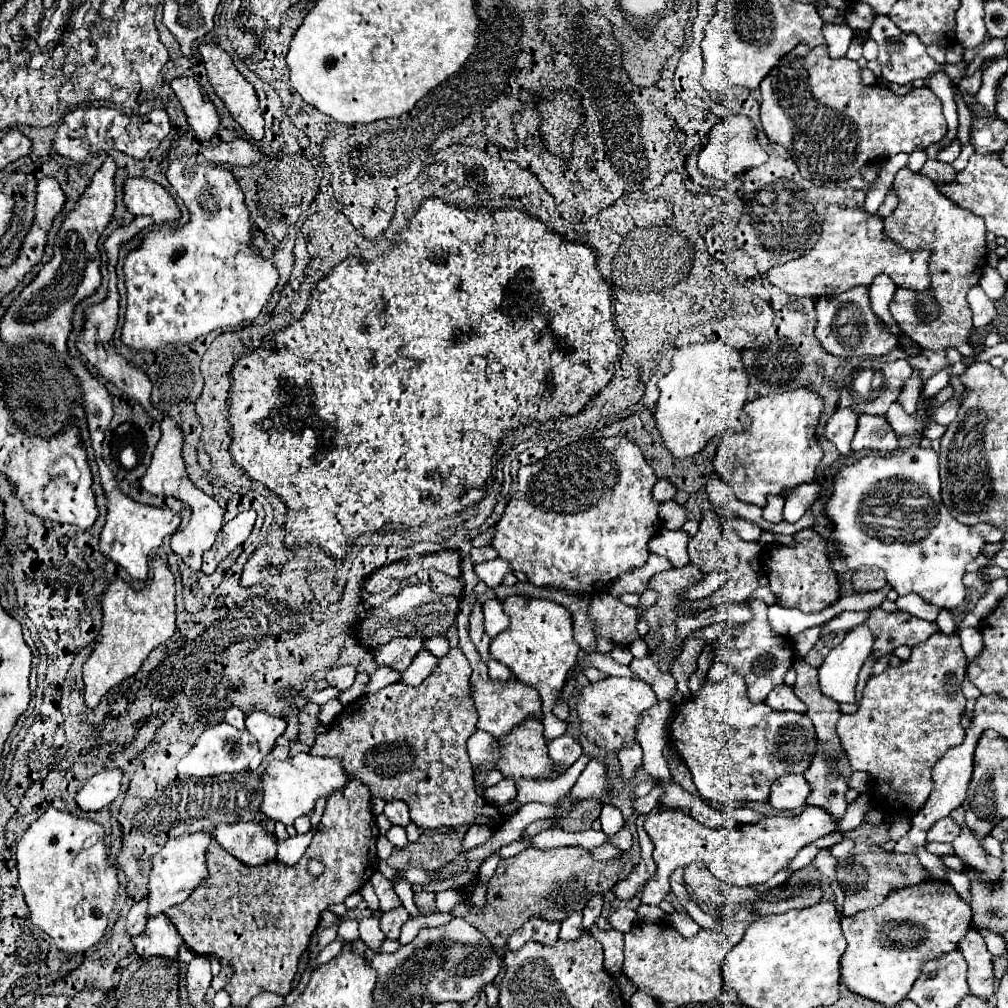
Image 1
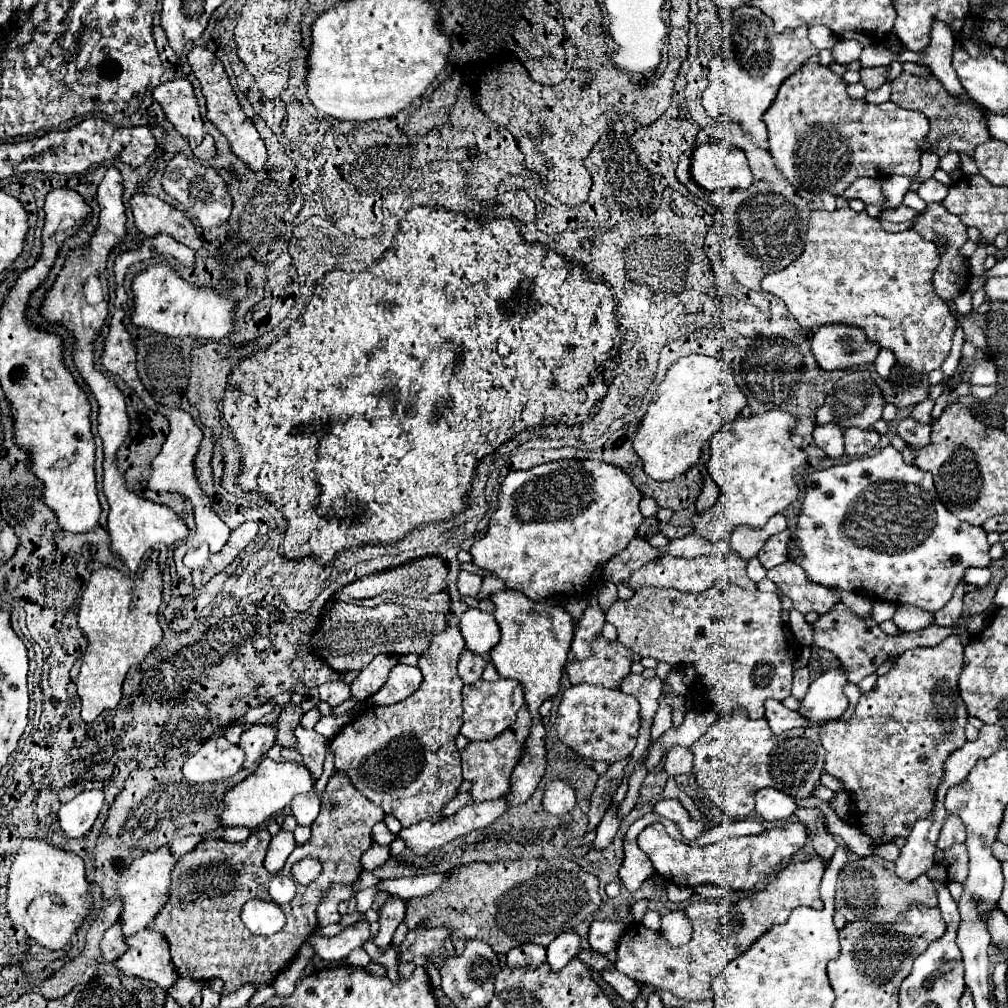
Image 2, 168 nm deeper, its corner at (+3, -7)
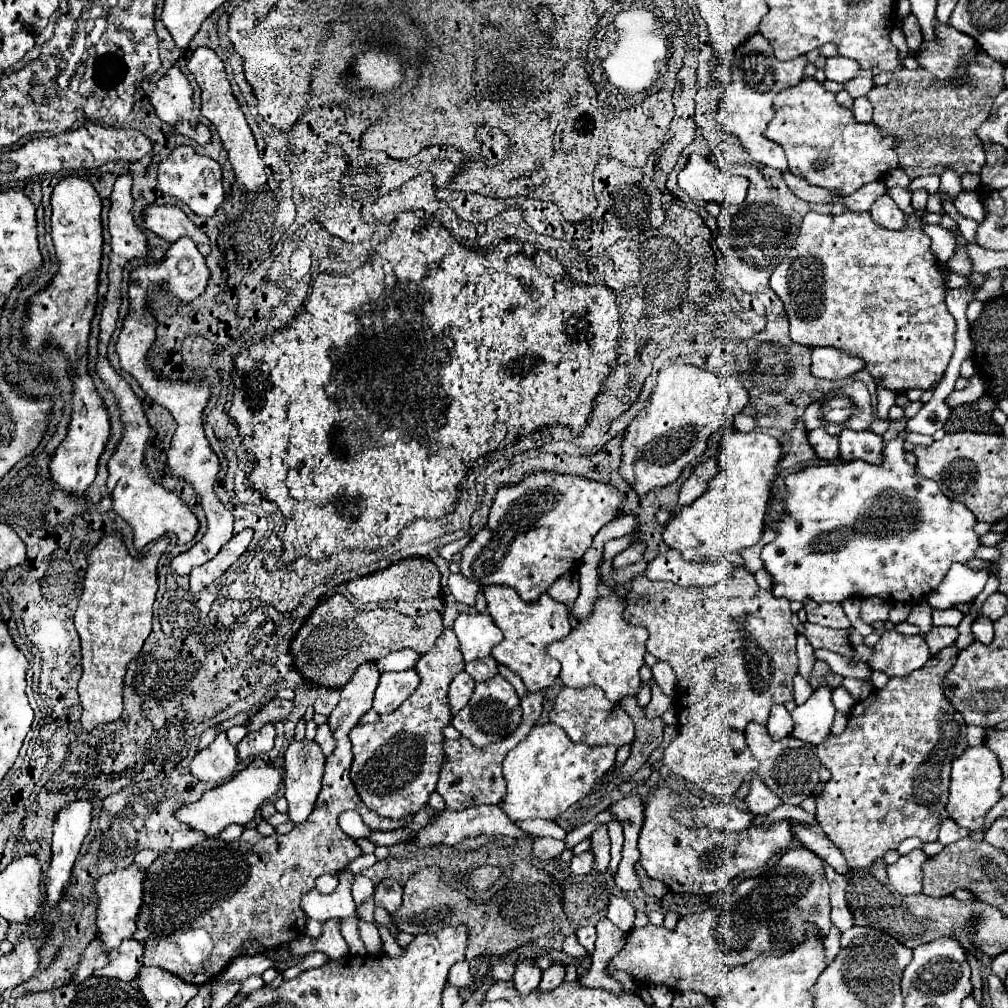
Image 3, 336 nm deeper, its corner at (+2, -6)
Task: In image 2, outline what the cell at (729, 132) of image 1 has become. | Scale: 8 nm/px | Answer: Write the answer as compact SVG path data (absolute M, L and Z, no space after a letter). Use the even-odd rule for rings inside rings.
M725 141L699 145L693 153L689 175L693 183L709 193L719 189L725 193L747 189L753 183L753 175L743 151L727 145Z

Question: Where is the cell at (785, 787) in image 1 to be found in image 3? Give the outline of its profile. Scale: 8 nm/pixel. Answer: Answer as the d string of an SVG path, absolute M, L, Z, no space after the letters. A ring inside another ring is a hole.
M754 778L746 804L752 814L768 814L774 808L778 808L778 804L782 804L782 800L778 800L778 796L770 788L766 788L766 784L760 778Z

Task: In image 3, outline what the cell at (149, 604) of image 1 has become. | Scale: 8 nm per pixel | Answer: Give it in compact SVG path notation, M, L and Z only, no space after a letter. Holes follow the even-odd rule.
M110 534L88 554L90 566L84 592L74 614L74 624L82 640L82 678L78 682L78 694L84 710L82 726L86 730L102 722L114 722L122 714L126 668L152 632L152 604L158 590L156 570L166 544L168 538L158 540L144 556L130 556L124 552L120 536Z

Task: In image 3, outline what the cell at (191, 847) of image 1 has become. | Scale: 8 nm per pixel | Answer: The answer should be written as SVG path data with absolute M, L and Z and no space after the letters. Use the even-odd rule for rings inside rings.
M130 864L128 868L104 874L96 882L96 894L100 898L100 904L98 904L98 936L104 940L106 950L120 946L122 940L134 936L138 912L142 908L144 880L146 880L146 870L140 868L138 864Z

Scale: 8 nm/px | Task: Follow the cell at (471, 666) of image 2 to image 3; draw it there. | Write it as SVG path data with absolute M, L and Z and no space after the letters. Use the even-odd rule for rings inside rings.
M466 670L458 672L458 676L454 676L452 684L450 684L450 706L452 706L452 714L456 714L460 708L464 708L474 692L476 682L470 680L470 676L466 676Z

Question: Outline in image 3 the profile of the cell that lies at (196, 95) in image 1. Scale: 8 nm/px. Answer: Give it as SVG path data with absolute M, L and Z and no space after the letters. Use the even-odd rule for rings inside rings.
M172 66L158 82L144 80L142 88L156 108L160 120L172 126L176 126L180 120L190 120L192 128L198 126L198 122L192 118L192 88L178 66Z

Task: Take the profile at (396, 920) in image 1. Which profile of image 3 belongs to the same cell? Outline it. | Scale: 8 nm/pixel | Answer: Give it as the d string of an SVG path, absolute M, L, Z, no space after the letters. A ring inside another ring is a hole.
M384 880L376 886L374 900L376 900L376 906L382 906L392 914L402 906L402 886L394 880Z

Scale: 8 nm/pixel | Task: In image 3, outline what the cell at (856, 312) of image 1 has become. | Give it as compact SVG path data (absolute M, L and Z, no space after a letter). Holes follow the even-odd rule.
M812 348L810 370L816 378L838 380L838 378L846 378L862 368L864 368L864 364L862 364L862 360L858 360L858 356L846 356L846 352L838 352L836 348Z

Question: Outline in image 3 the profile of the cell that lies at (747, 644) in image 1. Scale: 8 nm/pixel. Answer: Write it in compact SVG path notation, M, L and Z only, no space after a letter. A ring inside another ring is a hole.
M736 568L734 570L734 576L730 576L726 582L720 582L720 584L714 584L714 586L702 586L702 588L700 586L682 588L682 586L668 584L668 582L650 582L646 576L640 574L630 584L630 594L628 594L626 608L624 608L622 616L624 616L626 622L630 622L634 626L648 628L648 632L650 632L650 638L648 638L648 644L646 644L648 652L652 656L656 656L658 660L668 662L674 668L676 678L678 678L678 696L674 700L674 706L678 710L678 726L680 726L680 732L678 732L676 740L664 752L664 760L662 760L664 766L668 766L672 774L682 776L684 780L700 786L708 794L714 794L714 796L732 796L738 790L740 782L750 772L754 772L754 768L758 768L758 762L750 756L750 750L744 744L744 728L746 728L746 724L748 722L766 724L768 712L770 712L770 706L772 704L786 704L786 702L792 700L792 676L798 670L798 658L796 658L796 628L790 622L790 616L792 616L790 600L776 598L770 590L760 588L756 584L756 580L754 580L754 574L748 572L748 570L744 570L744 568Z

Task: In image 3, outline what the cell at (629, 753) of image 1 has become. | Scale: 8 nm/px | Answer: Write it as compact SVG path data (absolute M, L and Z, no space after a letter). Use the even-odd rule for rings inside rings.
M586 850L586 852L582 852L580 856L574 856L574 858L572 858L570 870L572 870L574 874L578 874L578 876L584 876L584 874L588 874L588 872L592 870L594 862L596 862L596 858L594 858L592 850Z

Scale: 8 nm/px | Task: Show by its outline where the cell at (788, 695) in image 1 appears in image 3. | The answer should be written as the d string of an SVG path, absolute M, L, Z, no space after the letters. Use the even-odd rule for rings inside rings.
M774 704L774 708L770 710L770 718L768 718L766 728L768 728L768 734L770 734L772 740L780 740L780 738L788 736L792 732L792 728L794 728L790 712L784 706Z

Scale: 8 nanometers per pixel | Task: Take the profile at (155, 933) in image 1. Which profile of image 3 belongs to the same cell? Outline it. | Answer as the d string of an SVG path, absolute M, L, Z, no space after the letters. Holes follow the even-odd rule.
M130 938L124 940L118 948L110 950L110 964L104 966L102 970L94 972L96 976L108 976L108 978L118 978L124 982L132 982L138 978L138 972L144 968L142 966L142 942Z

